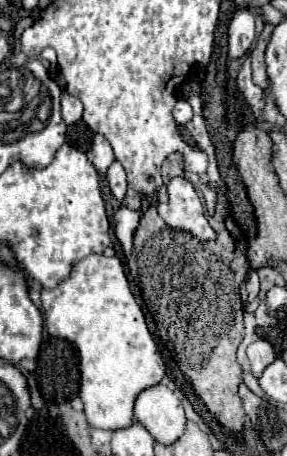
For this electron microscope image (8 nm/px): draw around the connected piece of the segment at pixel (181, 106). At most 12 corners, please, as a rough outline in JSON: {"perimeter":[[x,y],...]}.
{"perimeter":[[179,99],[173,117],[179,125],[193,117],[191,105]]}

